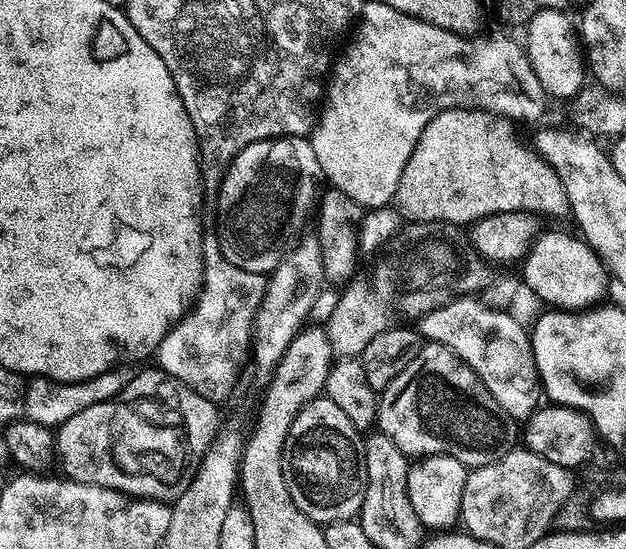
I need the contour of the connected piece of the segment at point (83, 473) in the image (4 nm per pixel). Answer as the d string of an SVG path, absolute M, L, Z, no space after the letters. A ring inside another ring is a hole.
M153 369L154 371L144 371L132 378L125 384L125 387L113 399L100 401L98 404L90 405L86 409L80 410L75 416L69 417L64 421L56 431L56 463L62 466L61 474L67 479L76 481L77 483L87 483L88 485L100 485L108 489L116 489L122 491L125 495L136 495L148 499L160 499L163 501L173 501L178 499L188 489L188 485L192 485L192 477L196 477L196 473L200 469L201 461L205 454L208 453L209 447L212 445L214 435L220 426L220 418L218 419L219 408L210 399L200 397L200 393L196 393L192 389L188 389L188 385L184 385L180 381L176 381L176 377L172 377L167 371L161 369Z

